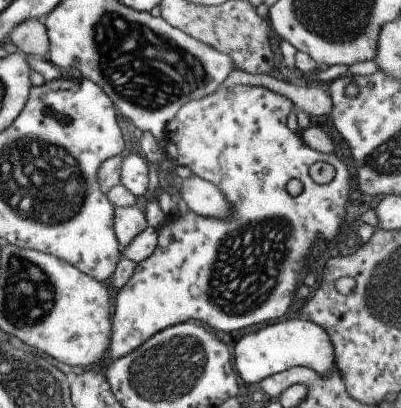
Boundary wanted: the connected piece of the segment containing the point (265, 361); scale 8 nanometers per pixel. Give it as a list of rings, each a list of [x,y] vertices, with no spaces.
[[[289,318],[275,324],[266,325],[238,340],[235,349],[235,370],[242,383],[255,384],[268,376],[293,367],[308,367],[317,374],[329,376],[336,366],[334,348],[330,336],[317,324],[308,320]]]

